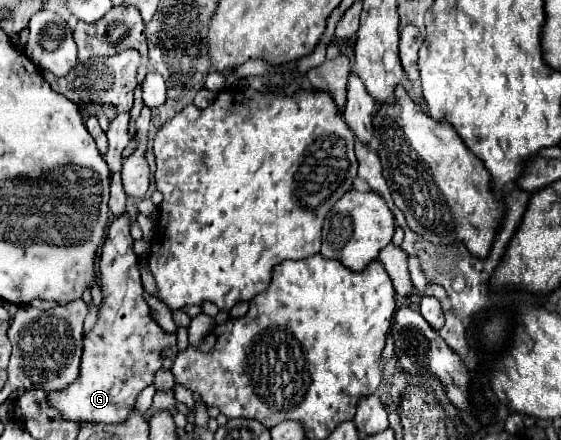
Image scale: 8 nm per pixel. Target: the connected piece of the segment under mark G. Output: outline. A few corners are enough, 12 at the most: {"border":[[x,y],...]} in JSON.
{"border":[[130,216],[98,262],[104,306],[80,376],[68,420],[124,422],[176,346],[142,296]]}

